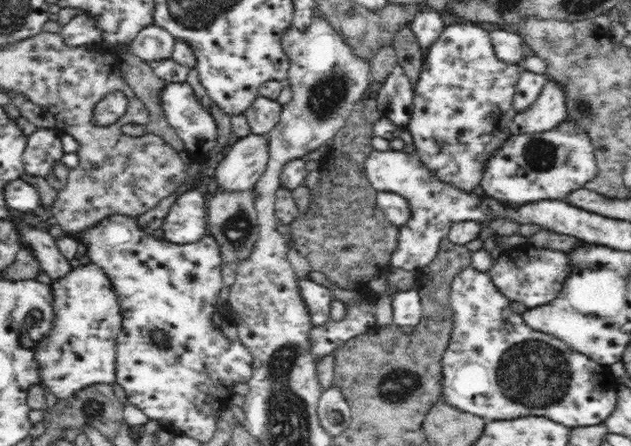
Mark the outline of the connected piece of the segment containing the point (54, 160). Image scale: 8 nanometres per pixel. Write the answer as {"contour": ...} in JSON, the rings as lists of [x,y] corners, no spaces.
{"contour":[[[38,129],[28,136],[22,158],[26,174],[51,179],[54,167],[64,156],[60,137],[60,133],[48,129]]]}

